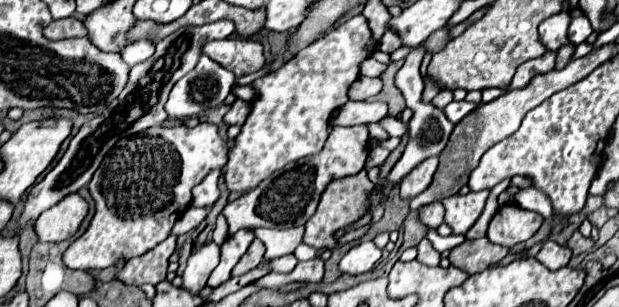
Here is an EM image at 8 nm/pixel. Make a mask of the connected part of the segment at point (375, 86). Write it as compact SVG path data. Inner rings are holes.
M359 77L351 89L349 89L349 99L351 101L365 101L381 91L381 81L371 79L371 77Z

